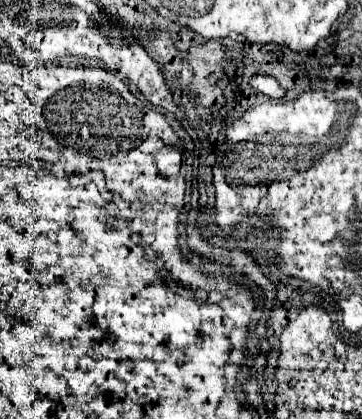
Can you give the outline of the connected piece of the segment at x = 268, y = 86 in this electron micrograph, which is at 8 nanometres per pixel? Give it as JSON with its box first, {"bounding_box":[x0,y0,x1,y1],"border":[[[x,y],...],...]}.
{"bounding_box":[251,76,285,98],"border":[[[253,76],[251,78],[251,86],[261,92],[261,94],[267,94],[271,98],[285,98],[285,90],[279,86],[279,82],[271,76]]]}

